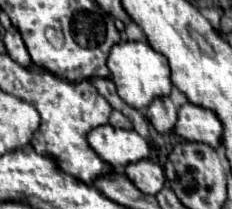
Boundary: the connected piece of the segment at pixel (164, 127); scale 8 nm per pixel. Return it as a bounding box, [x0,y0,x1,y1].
[146,96,176,132]

